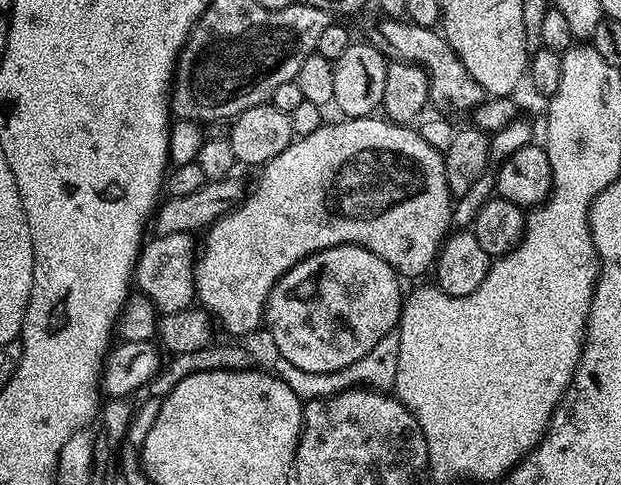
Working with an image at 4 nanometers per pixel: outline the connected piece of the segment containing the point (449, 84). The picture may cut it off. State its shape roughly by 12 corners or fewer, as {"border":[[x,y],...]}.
{"border":[[381,17],[366,41],[428,73],[433,107],[485,101],[439,29]]}

